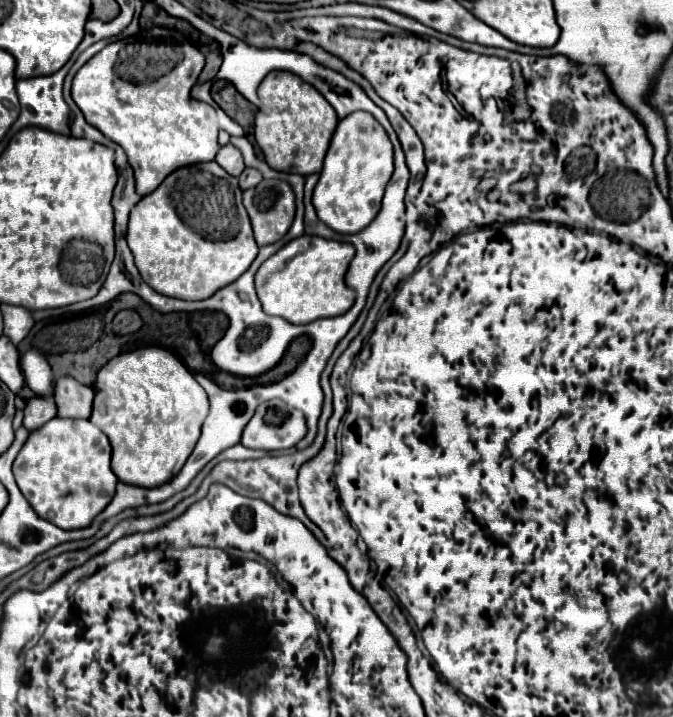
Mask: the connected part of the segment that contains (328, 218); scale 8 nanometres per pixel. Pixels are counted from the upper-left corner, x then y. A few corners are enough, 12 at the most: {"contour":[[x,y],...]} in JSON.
{"contour":[[376,118],[340,120],[312,196],[340,234],[380,210],[392,142]]}

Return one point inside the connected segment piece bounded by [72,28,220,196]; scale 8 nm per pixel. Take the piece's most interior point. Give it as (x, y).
(159, 131)

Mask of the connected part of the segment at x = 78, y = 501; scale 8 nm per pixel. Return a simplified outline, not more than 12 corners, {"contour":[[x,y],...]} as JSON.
{"contour":[[90,420],[30,432],[14,478],[36,514],[88,528],[116,492]]}

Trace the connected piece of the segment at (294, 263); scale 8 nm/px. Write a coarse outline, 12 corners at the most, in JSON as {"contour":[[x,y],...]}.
{"contour":[[300,236],[256,274],[268,316],[292,324],[354,304],[354,246]]}

